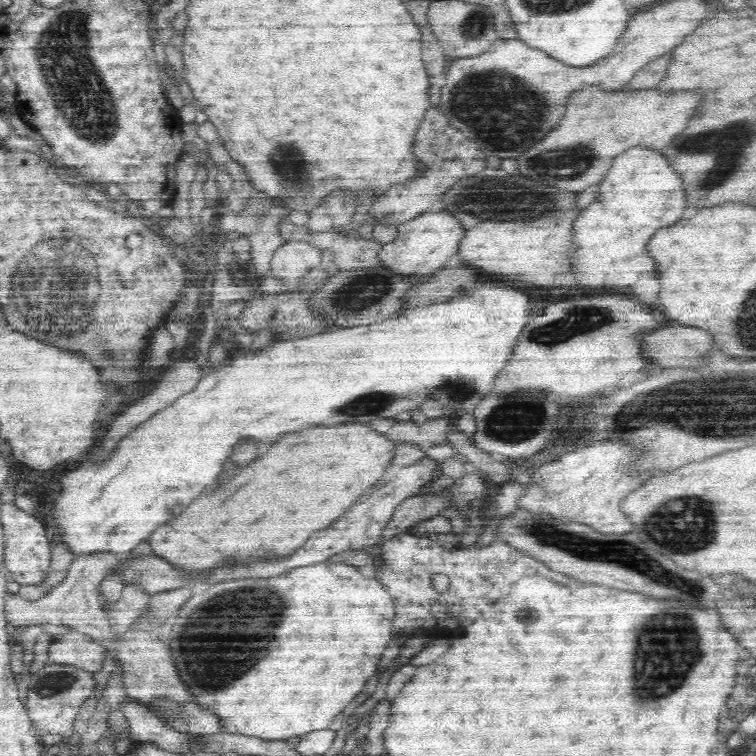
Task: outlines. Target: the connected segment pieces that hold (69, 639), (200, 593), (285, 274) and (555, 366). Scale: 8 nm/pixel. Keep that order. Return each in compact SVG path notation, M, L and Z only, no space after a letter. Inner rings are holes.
M76 631L52 636L49 645L48 663L73 665L80 670L96 673L105 660L104 648Z
M334 560L312 564L312 566L300 566L289 570L288 574L272 576L272 578L246 577L226 580L196 590L192 596L182 605L177 618L172 622L172 640L168 642L169 652L172 655L172 664L176 667L176 674L184 688L188 691L190 701L200 705L203 709L212 712L217 720L217 728L220 732L230 734L243 734L256 736L262 740L287 740L292 736L301 737L306 732L327 729L336 714L342 712L342 708L362 691L366 678L370 678L376 670L376 656L380 656L380 648L384 648L388 640L388 620L392 618L393 602L376 580L366 580L360 576L360 572L345 563L337 563ZM362 662L362 672L356 668L356 664Z
M286 241L274 250L268 274L280 279L286 285L287 291L295 291L296 287L299 285L299 279L303 277L306 272L312 268L322 266L322 252L322 248L306 241Z
M594 296L554 302L524 326L506 366L494 376L492 388L486 396L504 396L516 390L538 390L554 392L560 398L572 398L588 396L612 386L622 374L644 366L634 334L658 328L662 324L658 320L662 317L654 308L622 296Z

